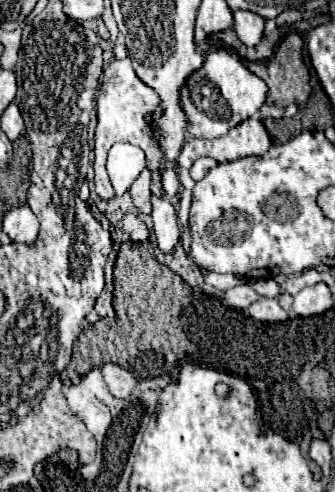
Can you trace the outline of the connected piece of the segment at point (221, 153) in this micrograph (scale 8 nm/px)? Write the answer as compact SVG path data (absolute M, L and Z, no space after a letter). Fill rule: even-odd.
M250 118L250 120L244 120L242 124L238 124L238 128L232 128L226 136L218 138L218 140L198 140L198 138L188 138L182 152L180 152L180 158L178 158L178 166L180 166L180 178L182 178L182 184L184 184L184 192L182 192L182 198L180 198L180 212L178 212L178 218L180 222L184 224L186 232L182 234L182 246L186 248L188 252L188 246L190 246L190 236L188 236L188 210L190 210L190 204L192 204L192 188L194 188L194 180L190 178L190 168L194 164L196 158L200 156L210 156L218 162L230 162L230 160L238 160L238 158L244 158L244 156L262 156L270 150L272 146L272 140L266 132L266 126L258 120L258 118Z

